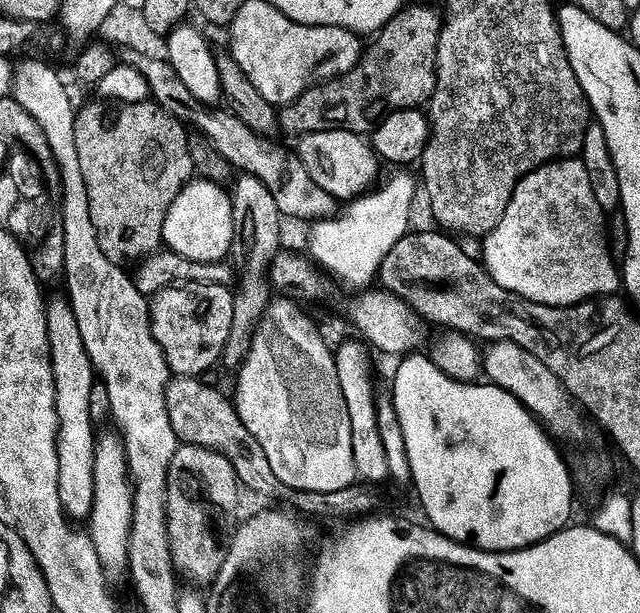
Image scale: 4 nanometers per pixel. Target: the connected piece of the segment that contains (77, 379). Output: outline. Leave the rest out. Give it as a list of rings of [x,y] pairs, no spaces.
[[[60,295],[46,302],[47,314],[45,327],[49,339],[49,359],[53,367],[53,387],[55,388],[55,410],[57,411],[57,435],[55,451],[57,453],[57,495],[61,499],[61,507],[68,518],[90,518],[93,507],[93,459],[95,458],[96,426],[91,424],[89,415],[89,391],[97,380],[95,368],[91,365],[89,355],[85,351],[85,343],[81,341],[81,330],[77,327],[77,319],[73,307],[66,296]]]

